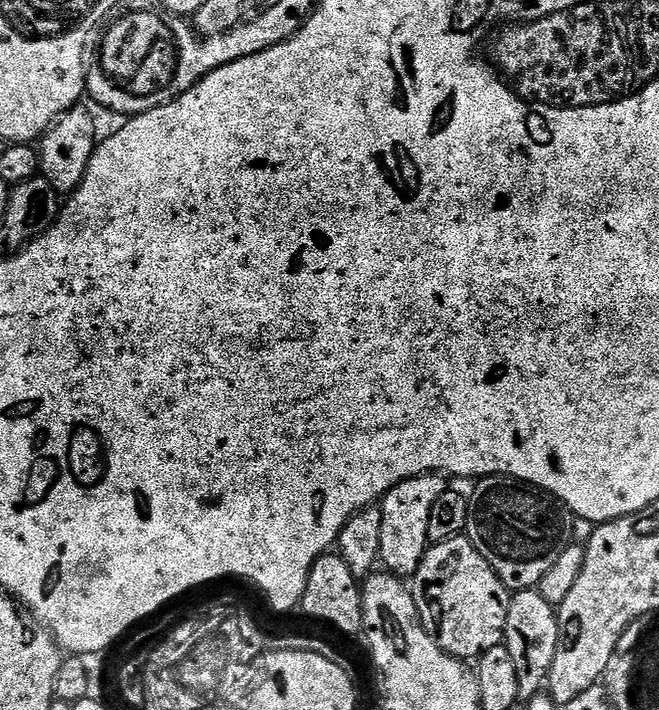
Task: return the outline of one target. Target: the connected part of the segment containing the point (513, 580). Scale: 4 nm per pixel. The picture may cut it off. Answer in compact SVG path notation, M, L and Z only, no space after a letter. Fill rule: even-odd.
M485 476L475 481L476 489L468 496L468 526L466 535L468 541L490 562L494 574L502 578L502 582L508 587L509 593L527 592L539 585L542 574L558 562L558 554L566 550L566 546L573 543L572 523L574 517L572 511L561 502L557 496L535 488L532 484L525 484L509 476Z

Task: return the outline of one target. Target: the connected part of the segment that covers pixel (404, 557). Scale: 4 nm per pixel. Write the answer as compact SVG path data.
M427 472L425 476L415 476L406 482L398 482L398 486L394 486L384 495L384 499L379 501L378 511L382 514L379 563L391 575L411 578L416 573L430 547L430 509L434 506L435 500L442 498L442 494L449 491L449 488L449 481L443 475Z

